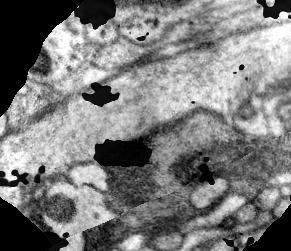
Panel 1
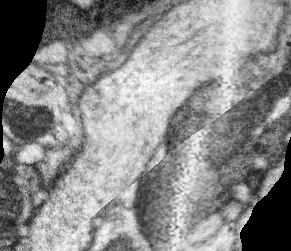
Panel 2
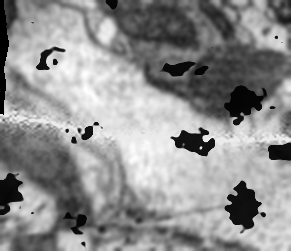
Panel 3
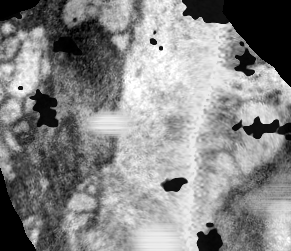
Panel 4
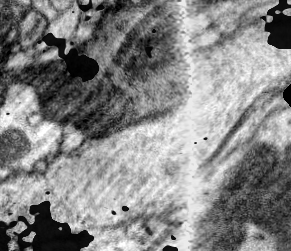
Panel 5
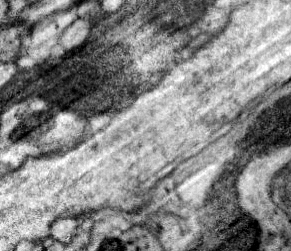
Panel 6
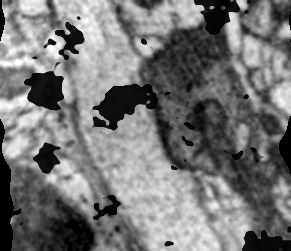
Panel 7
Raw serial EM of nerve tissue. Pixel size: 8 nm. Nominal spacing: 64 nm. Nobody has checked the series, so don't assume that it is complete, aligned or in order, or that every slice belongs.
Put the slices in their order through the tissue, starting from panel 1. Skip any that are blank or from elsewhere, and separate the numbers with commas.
1, 7, 5, 4, 3, 2, 6

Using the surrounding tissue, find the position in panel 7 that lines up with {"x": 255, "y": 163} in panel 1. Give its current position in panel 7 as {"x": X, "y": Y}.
{"x": 251, "y": 198}

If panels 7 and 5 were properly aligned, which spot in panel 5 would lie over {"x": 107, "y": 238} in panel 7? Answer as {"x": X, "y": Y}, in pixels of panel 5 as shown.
{"x": 259, "y": 139}

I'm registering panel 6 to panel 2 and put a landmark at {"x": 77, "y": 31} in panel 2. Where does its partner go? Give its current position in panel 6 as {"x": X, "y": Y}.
{"x": 214, "y": 213}

